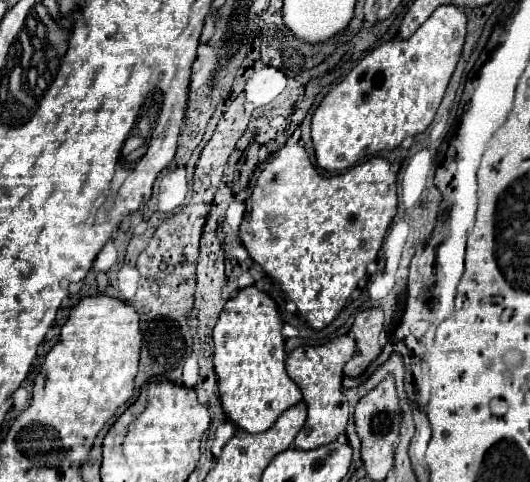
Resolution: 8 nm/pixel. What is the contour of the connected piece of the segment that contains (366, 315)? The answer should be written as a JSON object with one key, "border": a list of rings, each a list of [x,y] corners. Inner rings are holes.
{"border":[[[370,307],[356,315],[354,325],[352,325],[352,333],[356,337],[356,351],[344,367],[346,375],[350,377],[362,375],[364,369],[378,357],[380,353],[378,335],[384,327],[382,323],[384,323],[384,313],[380,307]]]}

